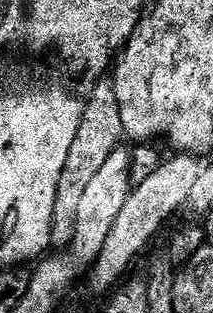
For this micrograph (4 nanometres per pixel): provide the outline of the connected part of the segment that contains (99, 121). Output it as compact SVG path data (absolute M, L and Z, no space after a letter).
M101 80L83 102L81 124L77 136L69 148L69 157L65 159L65 168L61 168L61 180L57 180L57 200L53 200L53 224L51 225L51 244L56 251L66 251L73 240L74 224L77 219L77 207L96 173L104 166L105 160L121 146L125 135L121 124L121 108L117 108L117 92L110 81Z

